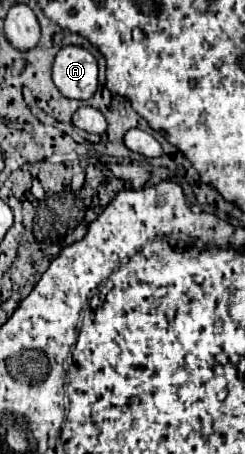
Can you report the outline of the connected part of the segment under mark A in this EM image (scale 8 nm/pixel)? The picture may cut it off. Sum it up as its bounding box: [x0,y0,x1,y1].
[53,45,97,99]

